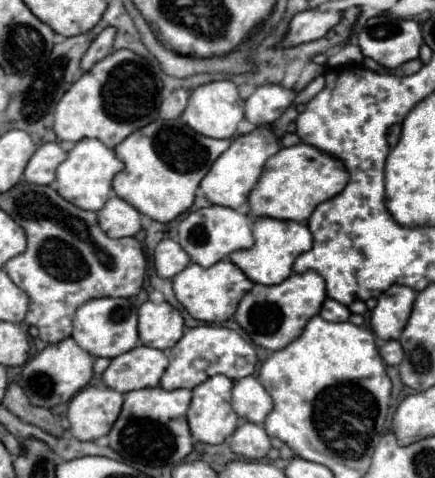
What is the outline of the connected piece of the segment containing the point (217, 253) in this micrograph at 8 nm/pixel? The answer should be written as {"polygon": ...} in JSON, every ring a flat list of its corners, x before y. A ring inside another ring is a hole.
{"polygon":[[210,205,206,209,192,211,178,225,178,243,188,253,192,263,198,263,198,265,204,265,204,267,216,265,216,261,226,259,234,251,250,249,252,241,254,239,252,239,250,219,246,215,230,209,230,207]]}

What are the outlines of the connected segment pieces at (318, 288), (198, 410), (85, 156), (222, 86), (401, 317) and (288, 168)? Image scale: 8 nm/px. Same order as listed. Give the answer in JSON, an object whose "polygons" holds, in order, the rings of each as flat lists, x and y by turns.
{"polygons":[[[316,271,306,273,292,273,284,283,280,285,254,285,240,301,238,311,234,315,234,321,248,333,248,337,268,349,284,349,288,341,294,341,304,331,304,325,320,313,322,303,326,299,326,285,324,279]],[[216,375,216,377,210,377,208,381,200,383,198,387,194,387,192,403,190,403,190,409,188,409,188,425,190,425,194,441,218,445,218,443,224,443,236,431,240,419,230,407,232,385,234,385,232,379,228,379,224,375]],[[59,139,57,142,48,141,48,143,58,143,68,153,68,159,64,157,64,163,60,163,56,171,56,185,54,185,56,191,66,201,72,201,80,209,100,211,104,207,104,201,108,201,112,195,112,177,120,173,120,169,124,169,124,163,116,157,114,149,106,147,96,139,82,139,75,144]],[[214,81,214,83,194,89,190,93,188,107,180,119,196,133,212,137,212,139,228,139,228,137,236,135,238,123,244,119,244,107,238,97,236,85,232,81]],[[392,285,386,293,382,293,370,317,376,337,384,341,398,339,408,321,408,313,412,311,414,299,416,291,408,289,406,285]],[[298,143,294,147,282,147,276,155,268,159,268,165,264,165,264,173,256,183,256,189,252,189,252,193,248,195,250,213,254,217,272,217,280,221,306,223,312,211,320,203,340,195,346,183,348,183,348,171,338,159,332,159,330,155,306,143]]]}

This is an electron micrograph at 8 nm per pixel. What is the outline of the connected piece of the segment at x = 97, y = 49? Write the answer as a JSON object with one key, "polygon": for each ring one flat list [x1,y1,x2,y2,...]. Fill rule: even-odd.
{"polygon":[[106,27,102,29,102,33,92,41,90,49,86,51,86,55,82,57,82,71,88,71,96,61,104,59,106,55,112,53,112,43,114,43,114,37,116,37,116,29,114,27]]}

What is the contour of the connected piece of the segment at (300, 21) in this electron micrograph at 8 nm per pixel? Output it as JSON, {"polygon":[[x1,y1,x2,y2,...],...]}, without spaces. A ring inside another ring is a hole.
{"polygon":[[306,9,298,13,290,23,290,31,288,37,282,41,282,47,292,47,324,37,332,27,340,23,340,13,342,11,320,11,320,9]]}

